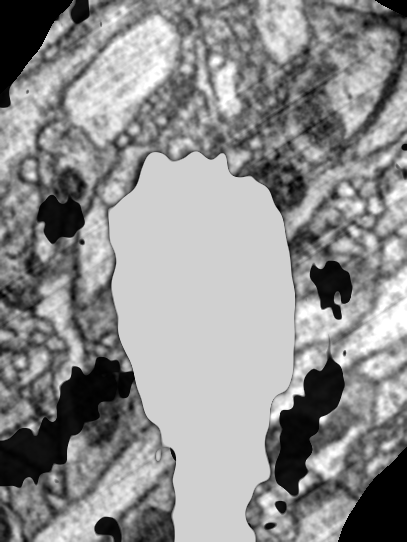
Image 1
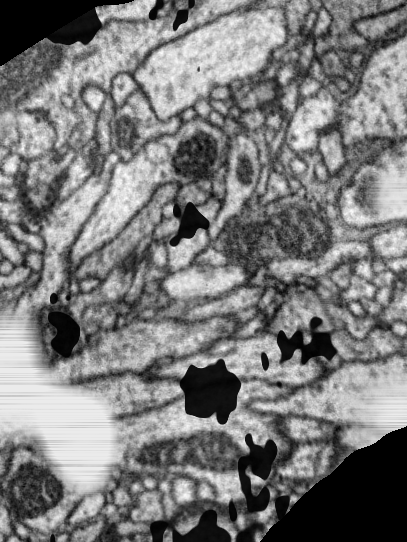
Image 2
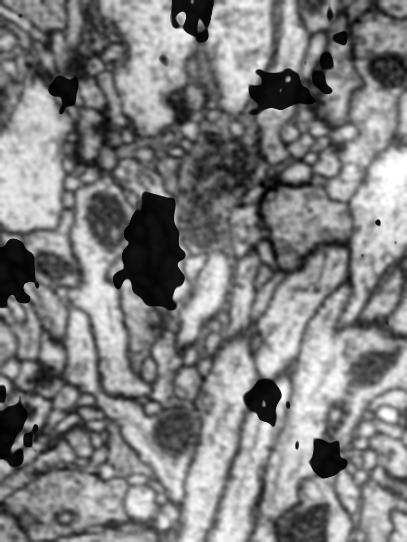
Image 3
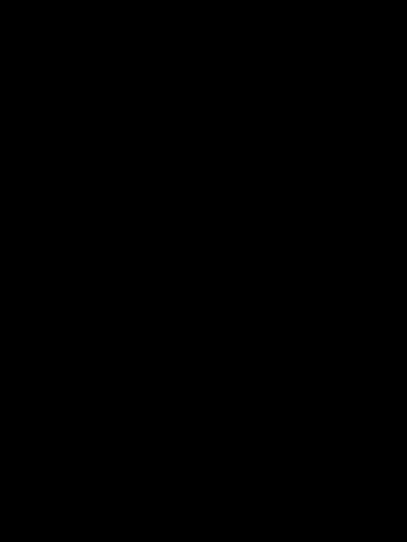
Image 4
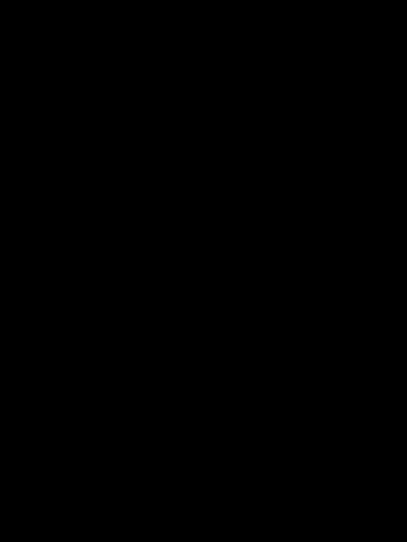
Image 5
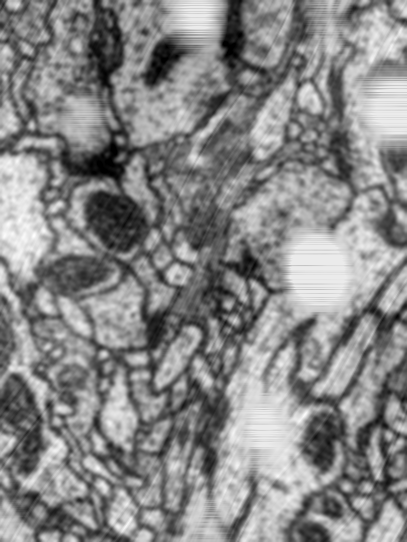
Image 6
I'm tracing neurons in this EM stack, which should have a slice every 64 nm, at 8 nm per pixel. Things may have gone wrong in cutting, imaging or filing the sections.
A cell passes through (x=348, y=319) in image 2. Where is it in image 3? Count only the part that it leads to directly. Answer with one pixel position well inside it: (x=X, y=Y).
(x=328, y=166)

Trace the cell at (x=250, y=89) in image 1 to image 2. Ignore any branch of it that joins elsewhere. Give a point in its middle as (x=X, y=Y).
(x=333, y=157)

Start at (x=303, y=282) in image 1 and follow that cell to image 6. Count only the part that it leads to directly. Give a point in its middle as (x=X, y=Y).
(x=284, y=222)

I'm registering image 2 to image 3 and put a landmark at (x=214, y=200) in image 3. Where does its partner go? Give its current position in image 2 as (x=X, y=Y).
(x=271, y=242)

